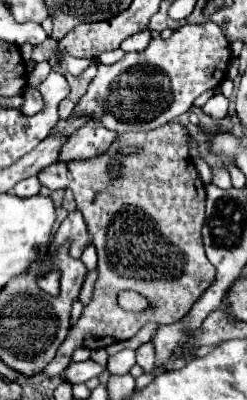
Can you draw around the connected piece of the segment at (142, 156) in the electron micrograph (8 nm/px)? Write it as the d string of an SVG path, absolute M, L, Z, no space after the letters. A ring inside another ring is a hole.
M170 122L152 131L130 131L118 137L116 147L122 149L122 145L134 145L136 149L142 149L142 153L130 153L130 157L126 157L126 165L122 165L122 177L118 177L118 181L110 177L110 157L114 157L112 147L100 157L94 157L90 161L72 161L72 163L56 161L36 175L38 181L48 189L72 189L76 205L84 215L88 231L92 235L92 243L98 249L98 271L100 271L90 305L84 307L78 323L70 329L56 357L42 371L48 377L56 377L64 373L64 369L70 363L72 351L78 345L88 349L102 349L112 343L134 337L134 333L138 333L138 329L142 329L142 325L146 323L168 325L180 321L196 303L196 299L210 287L216 275L214 265L208 263L208 257L204 253L202 225L206 219L204 213L206 191L190 159L188 130L178 123ZM122 289L138 291L152 303L152 307L140 315L122 311L116 305L116 293Z

